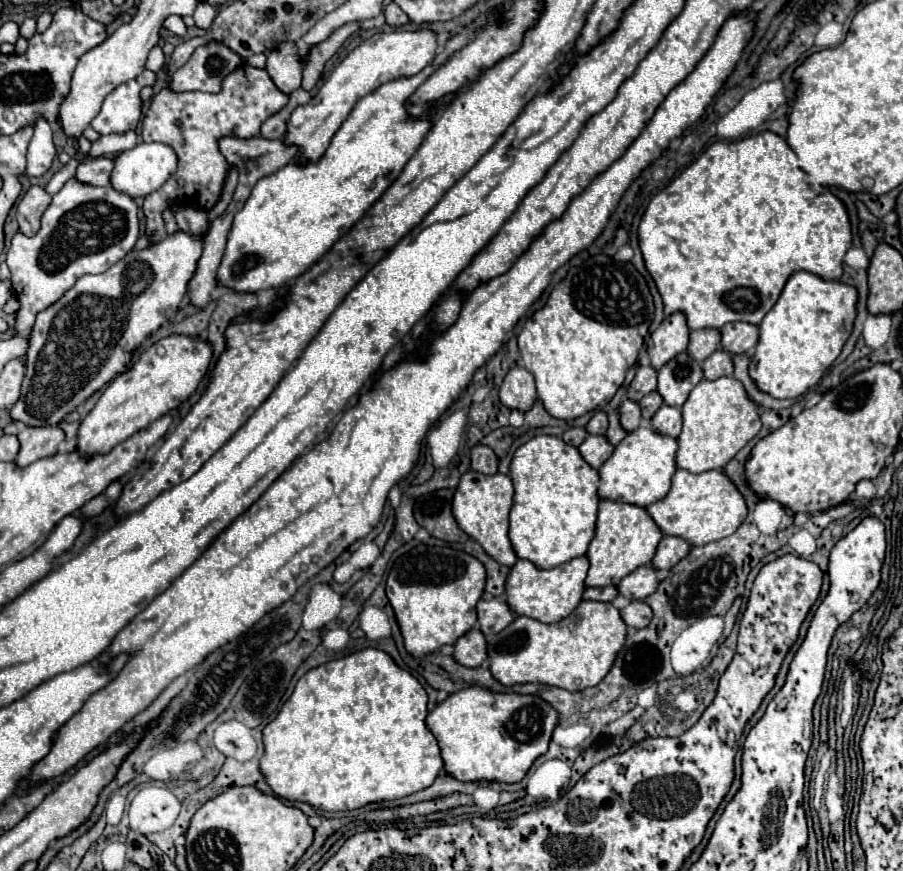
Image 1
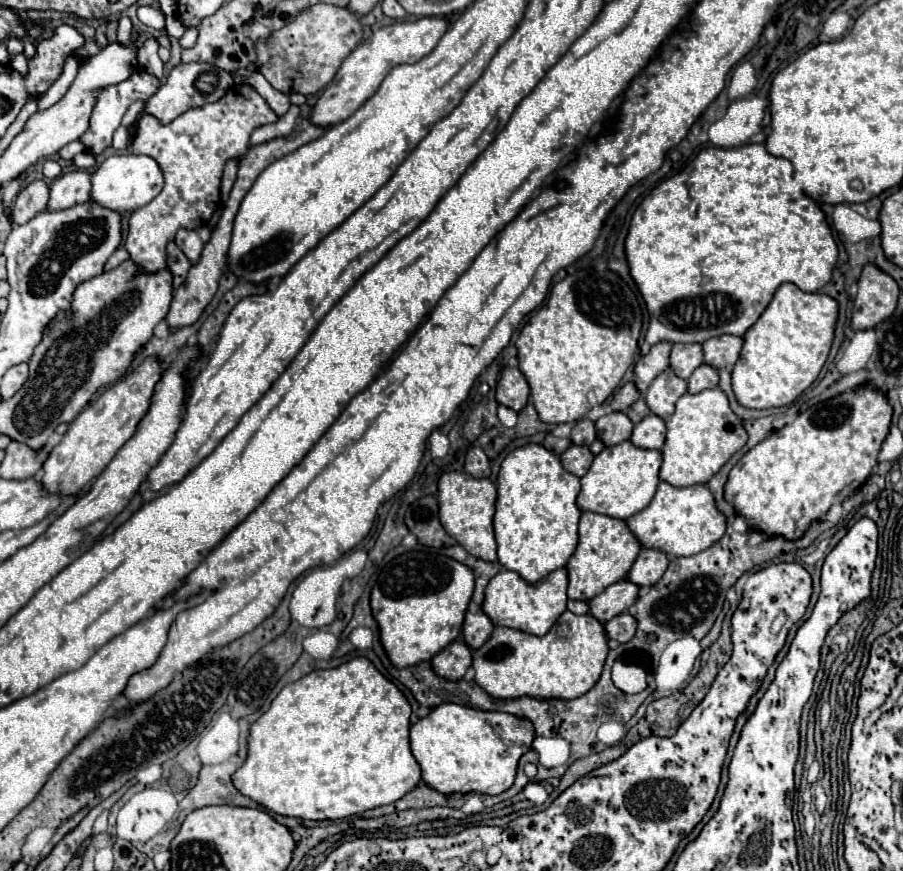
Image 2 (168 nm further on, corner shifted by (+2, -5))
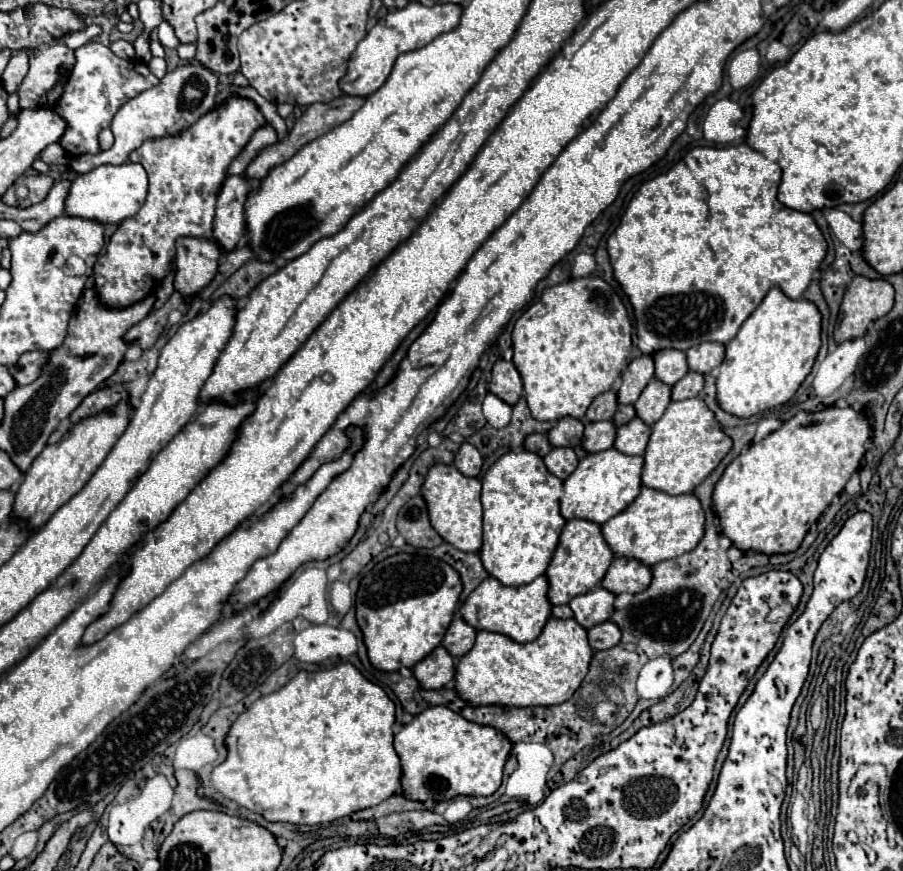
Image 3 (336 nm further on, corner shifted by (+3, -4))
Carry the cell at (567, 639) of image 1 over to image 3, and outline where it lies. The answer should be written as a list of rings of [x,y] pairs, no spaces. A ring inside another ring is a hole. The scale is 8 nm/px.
[[[549,618],[541,636],[533,642],[519,644],[505,634],[497,632],[477,632],[475,646],[467,652],[457,664],[457,694],[473,706],[499,704],[499,706],[553,706],[567,702],[581,686],[583,678],[589,672],[589,664],[593,658],[593,650],[589,646],[587,630],[575,620]]]

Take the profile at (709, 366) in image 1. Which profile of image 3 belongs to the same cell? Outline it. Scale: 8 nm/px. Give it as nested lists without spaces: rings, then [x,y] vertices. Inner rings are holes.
[[[699,372],[685,374],[675,386],[673,386],[673,400],[685,400],[695,398],[705,388],[705,378]]]

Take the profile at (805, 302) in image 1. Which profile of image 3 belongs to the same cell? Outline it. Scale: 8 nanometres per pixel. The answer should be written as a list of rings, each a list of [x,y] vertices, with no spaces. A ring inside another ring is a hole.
[[[771,288],[755,312],[743,322],[737,336],[725,346],[725,360],[717,376],[717,400],[729,414],[749,418],[757,412],[785,404],[811,372],[817,352],[821,348],[821,312],[805,298],[791,300],[779,288]]]

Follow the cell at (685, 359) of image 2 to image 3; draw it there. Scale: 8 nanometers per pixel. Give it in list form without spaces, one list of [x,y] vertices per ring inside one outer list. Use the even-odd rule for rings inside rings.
[[[673,348],[659,350],[653,354],[653,360],[655,360],[655,378],[669,386],[677,384],[689,372],[687,356],[681,350]]]

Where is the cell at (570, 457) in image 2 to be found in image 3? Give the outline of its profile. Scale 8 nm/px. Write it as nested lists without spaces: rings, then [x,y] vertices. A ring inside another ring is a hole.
[[[553,448],[543,460],[549,472],[561,480],[567,480],[567,476],[571,476],[571,472],[575,472],[579,464],[579,458],[573,452],[573,448]]]

